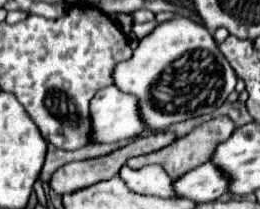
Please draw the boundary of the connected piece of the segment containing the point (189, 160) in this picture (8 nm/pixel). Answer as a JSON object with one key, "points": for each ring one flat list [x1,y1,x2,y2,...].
{"points":[[217,116,217,118,211,118,199,126,195,126,187,136,183,138,175,138,175,142,171,142,169,146,157,150,157,152,151,152,151,154,143,154,143,156,137,156,137,158,131,158,127,160,127,164,131,168,139,168,139,166,145,166,145,164,159,164,163,166,163,170,171,176,171,178,177,178,179,174,185,174,185,170,191,170,203,162,207,162,215,150,215,146,219,142,223,142,223,138,229,138,231,132,235,130,235,124,231,118,227,116]]}

